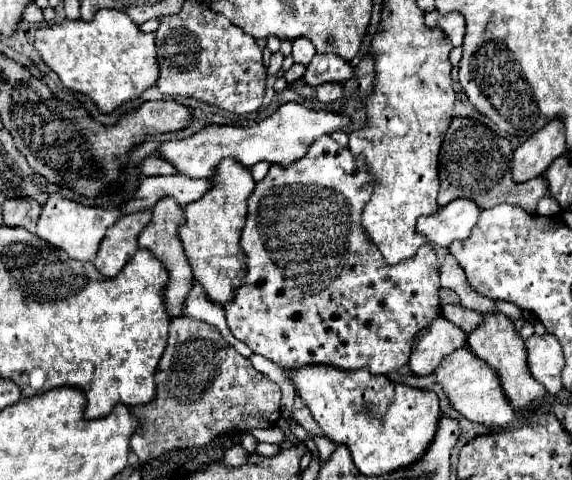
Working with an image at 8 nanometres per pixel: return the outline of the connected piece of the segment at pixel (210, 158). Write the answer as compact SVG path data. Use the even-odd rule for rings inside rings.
M298 103L280 105L270 117L252 125L252 127L232 127L232 125L206 125L202 131L184 137L172 139L158 145L158 157L166 159L178 173L188 177L210 177L224 157L232 157L242 163L246 169L256 165L258 161L290 165L294 159L306 155L310 143L318 137L338 131L348 123L346 117L332 111L314 111L306 109Z

